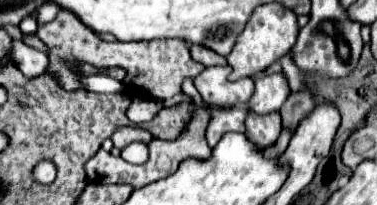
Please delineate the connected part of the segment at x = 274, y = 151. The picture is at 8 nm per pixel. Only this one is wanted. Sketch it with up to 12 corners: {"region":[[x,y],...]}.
{"region":[[281,132],[276,143],[265,150],[271,159],[282,155],[292,134]]}

